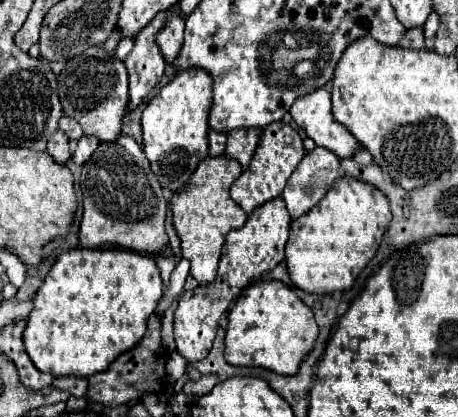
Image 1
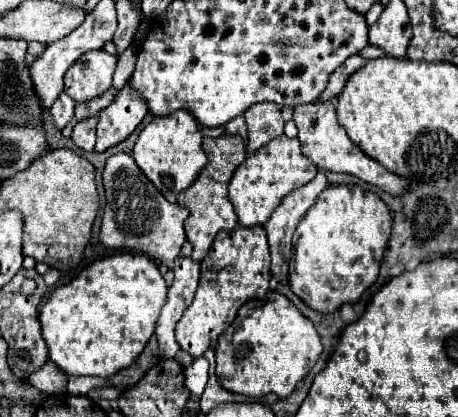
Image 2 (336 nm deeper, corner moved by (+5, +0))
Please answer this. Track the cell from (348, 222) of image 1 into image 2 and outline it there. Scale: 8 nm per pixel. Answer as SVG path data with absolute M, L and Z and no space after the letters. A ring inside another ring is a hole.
M355 184L327 186L319 194L315 206L301 218L293 234L293 266L289 268L289 286L293 294L299 296L311 310L321 314L331 314L343 304L355 304L361 294L377 280L389 234L391 212L377 194L363 190Z

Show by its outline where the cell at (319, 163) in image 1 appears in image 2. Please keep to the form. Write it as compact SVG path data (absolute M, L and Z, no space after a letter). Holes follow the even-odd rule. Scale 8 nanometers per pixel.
M319 172L315 180L311 180L307 186L301 186L287 194L283 202L277 206L277 210L271 214L267 224L263 226L267 232L269 240L269 250L271 250L271 274L279 280L287 280L287 270L289 270L289 260L293 252L293 232L297 222L307 214L307 210L315 204L317 196L321 190L327 188L325 172Z

